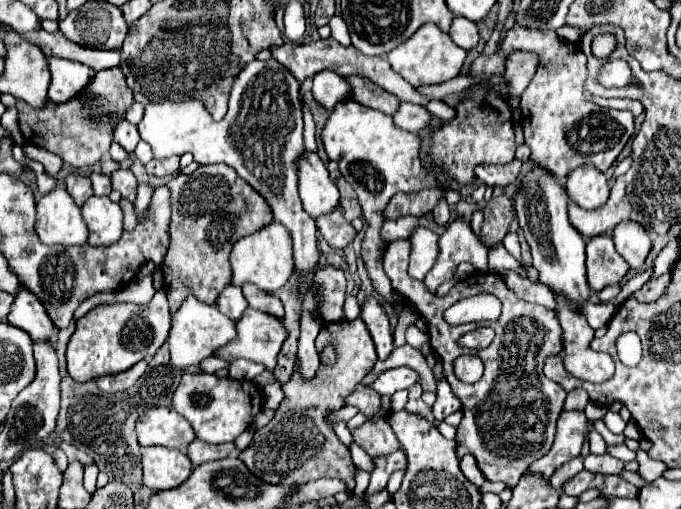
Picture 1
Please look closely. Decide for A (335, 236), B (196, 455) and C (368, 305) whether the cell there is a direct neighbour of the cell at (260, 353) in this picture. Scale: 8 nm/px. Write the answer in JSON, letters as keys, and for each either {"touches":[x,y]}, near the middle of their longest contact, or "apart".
{"A":"apart","B":"apart","C":"apart"}

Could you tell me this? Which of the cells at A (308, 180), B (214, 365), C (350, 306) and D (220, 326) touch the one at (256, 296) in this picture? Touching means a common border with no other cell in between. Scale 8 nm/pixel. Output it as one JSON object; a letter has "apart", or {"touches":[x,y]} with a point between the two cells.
{"A":"apart","B":"apart","C":"apart","D":"apart"}

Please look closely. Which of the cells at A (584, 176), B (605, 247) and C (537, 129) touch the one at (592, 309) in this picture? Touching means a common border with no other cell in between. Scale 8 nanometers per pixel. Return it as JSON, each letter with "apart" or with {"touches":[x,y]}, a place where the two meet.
{"A":{"touches":[566,192]},"B":{"touches":[586,267]},"C":{"touches":[547,171]}}

